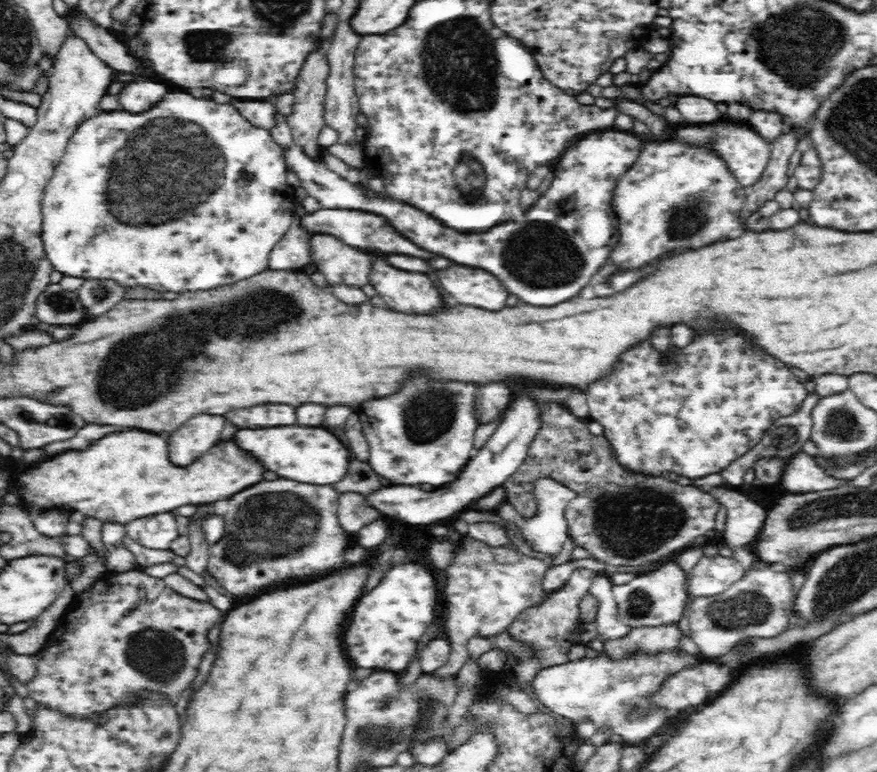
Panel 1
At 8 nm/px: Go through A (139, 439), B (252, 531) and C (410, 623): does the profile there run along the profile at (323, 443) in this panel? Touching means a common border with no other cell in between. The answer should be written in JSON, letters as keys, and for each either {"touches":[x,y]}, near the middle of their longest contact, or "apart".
{"A":{"touches":[247,454]},"B":{"touches":[304,482]},"C":"apart"}

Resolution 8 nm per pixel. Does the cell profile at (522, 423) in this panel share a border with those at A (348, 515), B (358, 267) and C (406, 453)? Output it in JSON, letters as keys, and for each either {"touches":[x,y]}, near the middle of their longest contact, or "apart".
{"A":{"touches":[375,507]},"B":"apart","C":{"touches":[457,475]}}

